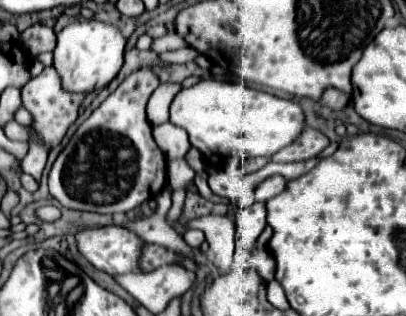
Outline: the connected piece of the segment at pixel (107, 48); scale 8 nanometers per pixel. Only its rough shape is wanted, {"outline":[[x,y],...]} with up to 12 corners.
{"outline":[[104,21],[58,33],[54,69],[68,93],[106,87],[126,39]]}

